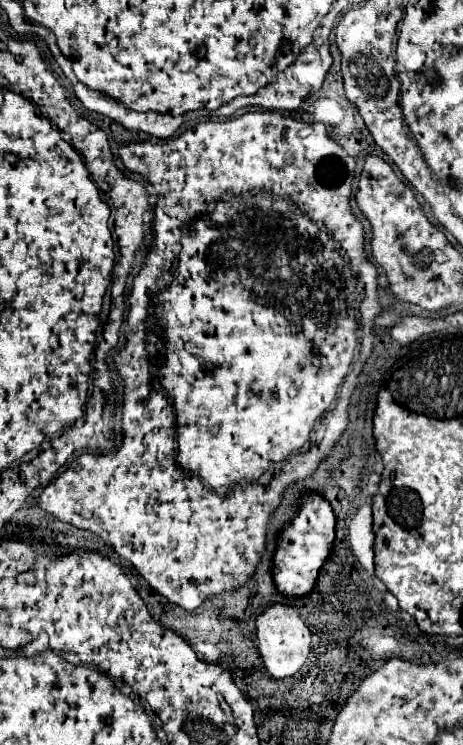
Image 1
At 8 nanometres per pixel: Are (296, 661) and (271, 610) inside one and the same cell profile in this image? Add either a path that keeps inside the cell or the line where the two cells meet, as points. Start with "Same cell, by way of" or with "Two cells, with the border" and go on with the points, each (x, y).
Same cell, by way of (283, 617)

